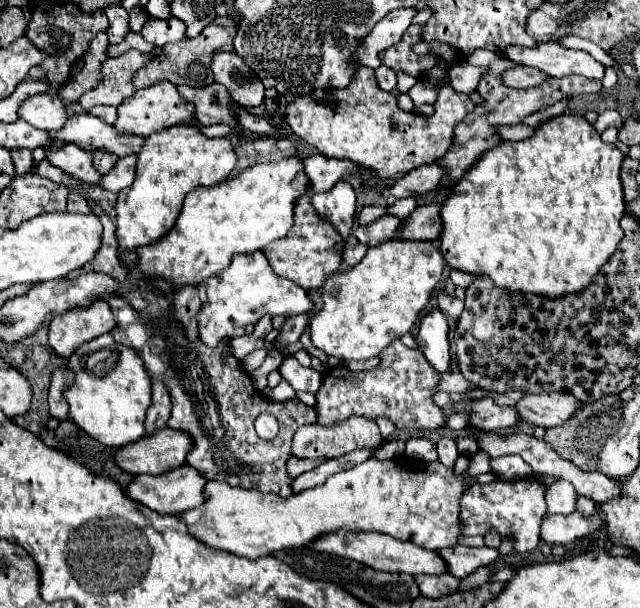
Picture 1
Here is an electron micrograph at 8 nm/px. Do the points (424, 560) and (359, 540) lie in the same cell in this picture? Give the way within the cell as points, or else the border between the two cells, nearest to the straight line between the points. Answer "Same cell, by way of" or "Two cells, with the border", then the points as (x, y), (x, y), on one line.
Same cell, by way of (390, 543)

